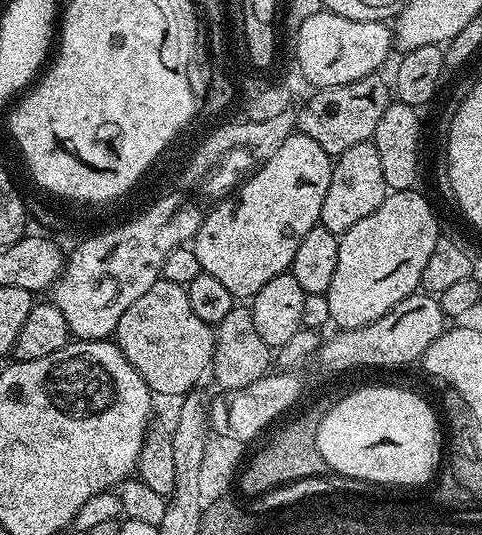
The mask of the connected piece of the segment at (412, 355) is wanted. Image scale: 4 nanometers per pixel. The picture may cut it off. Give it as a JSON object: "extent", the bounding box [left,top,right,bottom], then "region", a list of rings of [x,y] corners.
{"extent":[316,293,447,371],"region":[[[415,293],[367,327],[334,333],[338,335],[327,338],[317,351],[316,362],[326,371],[354,371],[357,367],[406,367],[409,363],[417,364],[428,345],[432,345],[432,341],[436,341],[436,337],[440,337],[447,327],[446,314],[437,298]]]}

